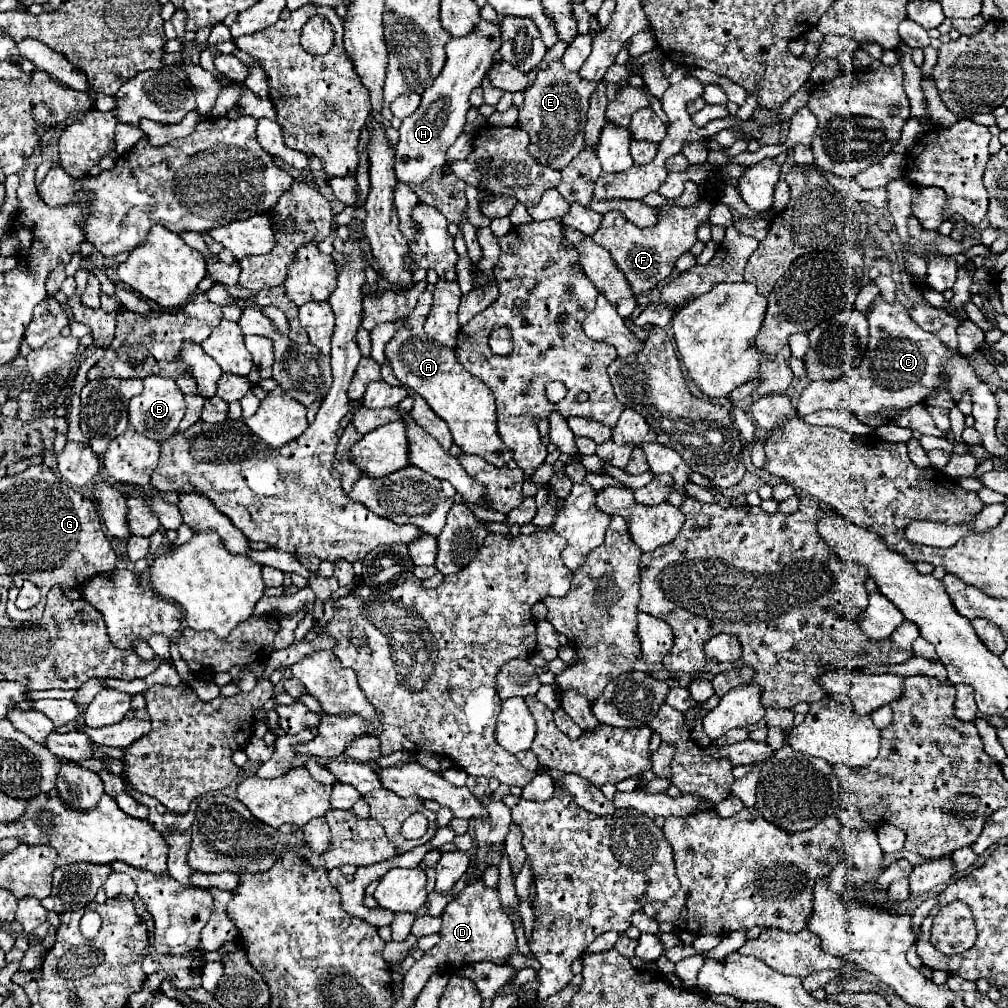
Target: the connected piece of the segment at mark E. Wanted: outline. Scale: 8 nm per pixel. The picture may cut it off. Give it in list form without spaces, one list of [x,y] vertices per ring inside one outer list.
[[[560,61],[540,71],[534,83],[524,91],[524,105],[518,111],[518,127],[530,135],[528,151],[544,167],[562,169],[584,149],[584,123],[588,99],[596,83],[584,83],[578,73],[566,71]]]

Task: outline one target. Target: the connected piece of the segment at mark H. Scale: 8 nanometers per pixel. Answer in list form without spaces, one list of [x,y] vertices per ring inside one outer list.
[[[480,21],[476,31],[464,35],[462,39],[450,39],[446,43],[446,65],[442,69],[442,73],[434,79],[432,87],[428,87],[422,93],[422,103],[420,107],[410,115],[404,117],[402,125],[400,125],[400,139],[398,139],[398,147],[396,147],[396,157],[394,157],[394,171],[396,171],[396,179],[406,183],[406,185],[420,185],[424,183],[432,171],[436,167],[446,165],[446,151],[448,147],[458,139],[458,135],[464,131],[464,123],[466,123],[466,111],[470,109],[470,91],[474,87],[478,87],[488,71],[488,67],[492,65],[492,55],[494,51],[500,49],[500,25],[498,23],[488,23],[488,21]]]

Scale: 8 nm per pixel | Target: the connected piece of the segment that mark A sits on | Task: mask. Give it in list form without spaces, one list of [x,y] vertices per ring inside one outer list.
[[[424,291],[418,297],[418,305],[414,307],[412,315],[406,317],[402,329],[386,343],[386,357],[394,369],[394,375],[404,385],[412,387],[418,395],[422,395],[430,409],[448,423],[452,439],[462,449],[462,453],[478,455],[494,467],[506,467],[506,463],[512,459],[512,451],[506,447],[506,443],[496,431],[494,395],[484,383],[464,371],[452,349],[440,347],[440,343],[428,339],[422,329],[422,323],[430,313],[430,305],[432,293]]]

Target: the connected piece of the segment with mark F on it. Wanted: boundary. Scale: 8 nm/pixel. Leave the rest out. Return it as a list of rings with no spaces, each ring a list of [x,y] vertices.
[[[712,185],[706,187],[706,193],[700,197],[700,201],[694,207],[686,209],[668,204],[661,205],[658,207],[660,209],[658,225],[648,229],[638,229],[624,215],[618,215],[618,211],[608,211],[592,239],[594,243],[606,247],[612,253],[612,259],[624,271],[628,283],[632,285],[634,295],[638,295],[640,291],[650,291],[652,287],[660,287],[660,283],[664,283],[664,279],[674,269],[678,257],[690,251],[690,247],[696,243],[696,227],[702,221],[708,221],[708,213],[716,201],[714,193],[716,191],[712,189]]]

